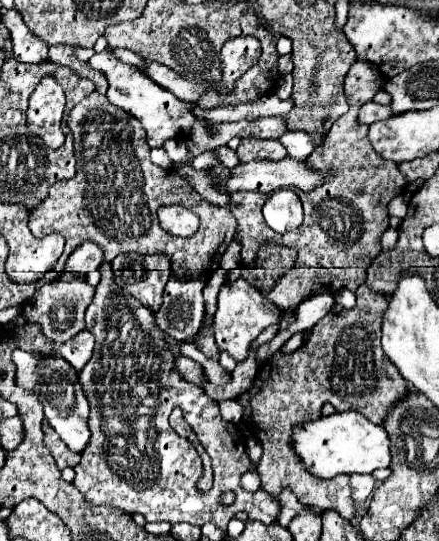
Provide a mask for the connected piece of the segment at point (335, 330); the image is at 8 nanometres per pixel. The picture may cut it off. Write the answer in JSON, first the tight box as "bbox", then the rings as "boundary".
{"bbox":[238,285,410,521],"boundary":[[[368,285],[358,287],[356,297],[358,303],[354,309],[334,305],[330,313],[314,325],[306,347],[296,349],[292,355],[282,355],[278,351],[268,359],[260,367],[254,385],[238,397],[246,407],[242,421],[264,449],[262,459],[256,463],[262,489],[276,497],[288,487],[302,505],[322,511],[336,509],[348,521],[356,517],[350,477],[338,475],[338,479],[324,481],[306,475],[306,471],[302,471],[302,463],[298,463],[290,451],[288,437],[298,423],[318,419],[326,401],[332,403],[336,411],[358,411],[368,421],[382,425],[388,407],[410,391],[394,363],[380,347],[380,319],[386,309],[386,297],[382,293],[374,293]]]}

